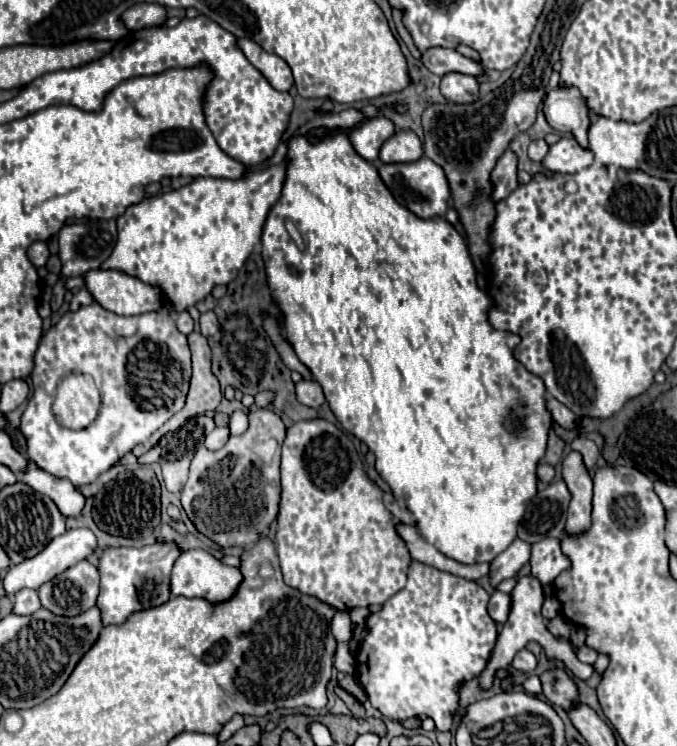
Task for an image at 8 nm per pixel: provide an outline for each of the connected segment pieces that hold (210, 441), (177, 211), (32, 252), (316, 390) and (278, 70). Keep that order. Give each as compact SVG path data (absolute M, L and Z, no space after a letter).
M229 426L215 428L211 434L207 434L207 438L205 438L205 448L207 448L207 450L219 450L219 448L225 446L227 440L229 440Z
M283 160L277 166L251 172L249 176L239 180L195 178L191 184L179 190L145 198L141 204L127 208L127 212L121 218L117 218L119 238L113 254L105 264L101 264L101 268L119 270L129 276L137 276L147 284L159 286L165 296L167 310L171 312L187 310L189 306L207 298L213 286L229 284L237 276L239 268L251 254L253 246L261 240L269 208L281 196L285 172L287 172L287 160Z
M33 242L27 250L27 256L29 260L33 262L33 266L45 266L47 258L49 258L49 248L47 248L47 242Z
M301 380L301 382L297 382L295 384L295 394L297 394L297 400L301 404L311 406L311 408L319 408L325 402L323 388L315 380Z
M241 38L239 46L243 50L243 54L247 56L247 60L269 80L269 84L281 92L287 92L293 86L293 74L291 68L285 60L281 60L275 54L265 52L257 42L249 40L249 38Z

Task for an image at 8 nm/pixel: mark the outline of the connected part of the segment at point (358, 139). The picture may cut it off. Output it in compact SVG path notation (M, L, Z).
M385 116L367 120L359 128L355 128L349 134L349 140L359 156L363 156L369 162L375 162L379 158L379 148L383 146L383 140L387 140L395 132L395 126Z

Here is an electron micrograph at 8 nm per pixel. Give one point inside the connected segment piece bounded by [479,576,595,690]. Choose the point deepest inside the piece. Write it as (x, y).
(525, 624)

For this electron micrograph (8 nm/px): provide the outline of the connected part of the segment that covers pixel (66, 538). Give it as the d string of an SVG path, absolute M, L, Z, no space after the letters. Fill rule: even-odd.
M71 528L71 530L67 530L63 536L53 538L53 540L45 546L45 550L39 552L37 556L29 558L29 560L25 560L25 562L21 562L21 564L13 564L13 566L9 568L5 580L3 580L5 590L7 590L9 594L19 592L21 588L33 588L33 590L37 590L41 584L53 580L57 574L61 574L61 572L65 572L67 568L75 566L75 564L81 562L83 558L89 558L95 550L97 550L97 538L95 538L95 534L93 534L91 530L87 530L87 528Z

